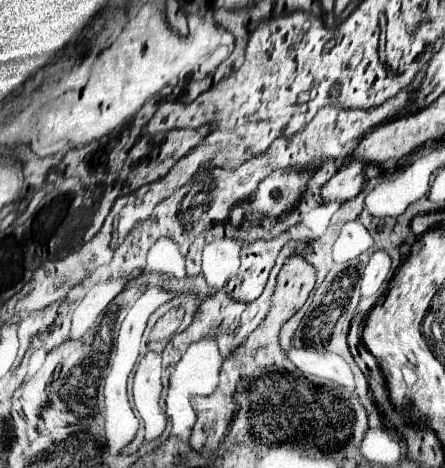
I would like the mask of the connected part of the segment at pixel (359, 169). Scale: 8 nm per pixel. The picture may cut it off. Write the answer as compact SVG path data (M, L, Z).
M346 163L342 165L336 175L322 185L320 195L324 203L342 203L346 199L352 199L360 193L366 177L364 177L366 163Z

